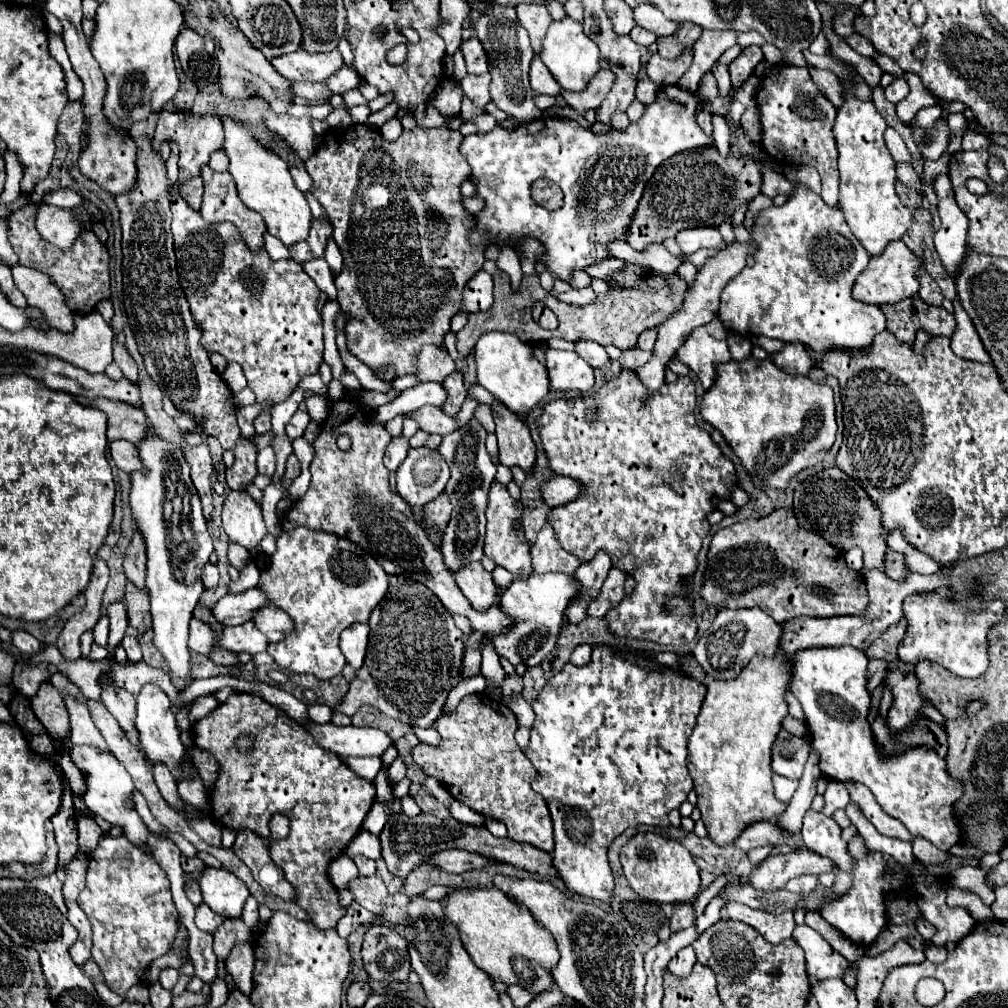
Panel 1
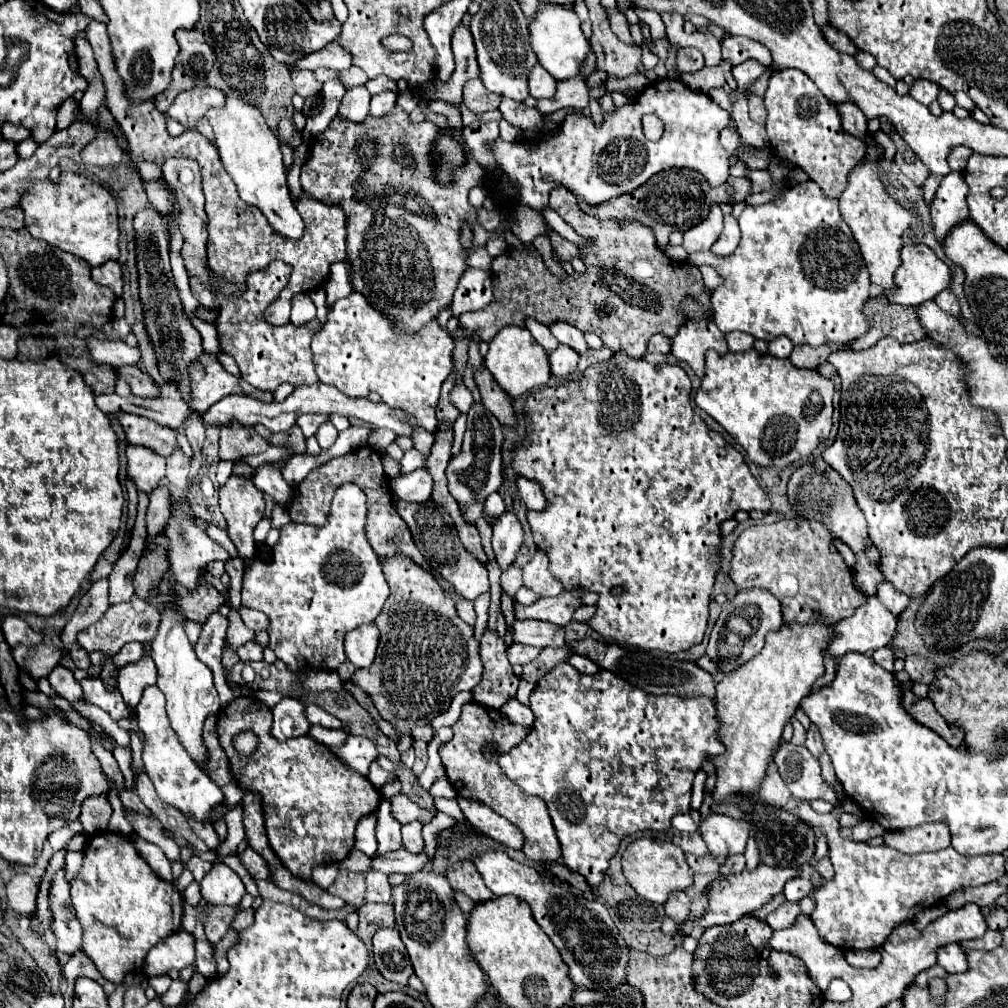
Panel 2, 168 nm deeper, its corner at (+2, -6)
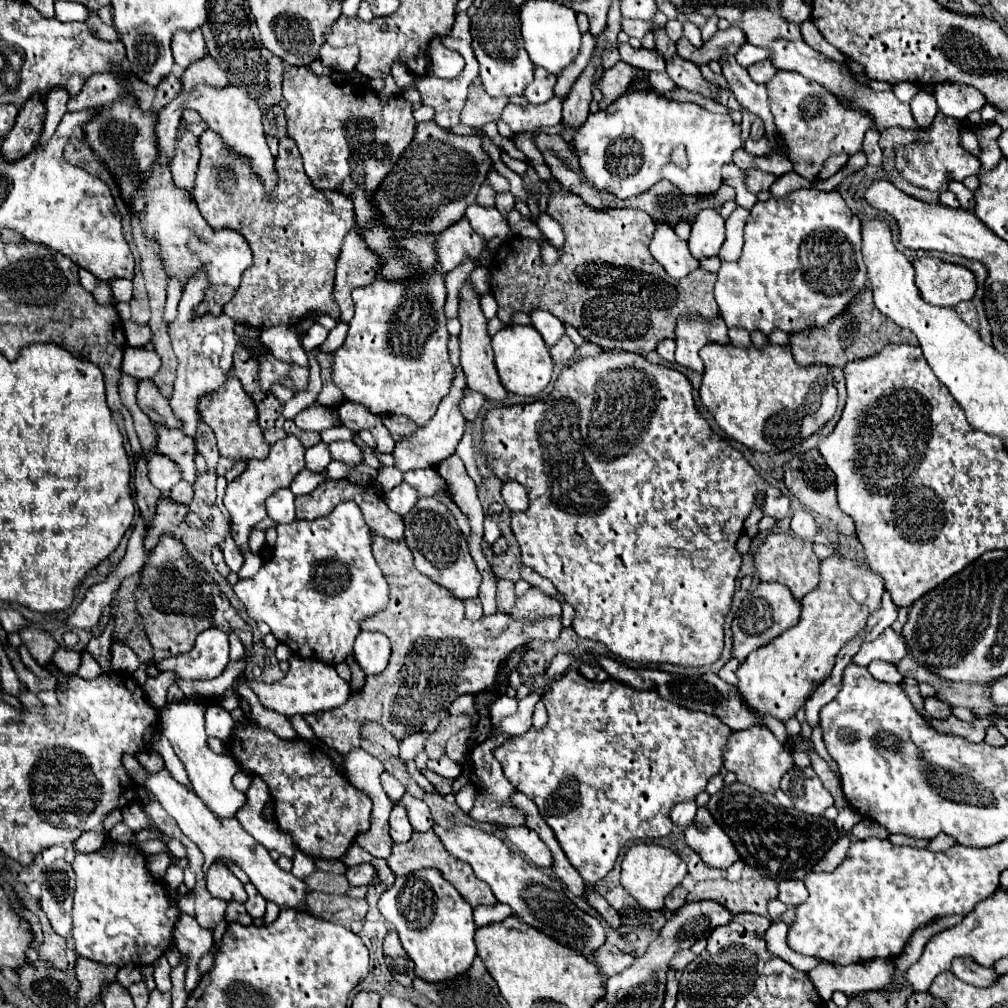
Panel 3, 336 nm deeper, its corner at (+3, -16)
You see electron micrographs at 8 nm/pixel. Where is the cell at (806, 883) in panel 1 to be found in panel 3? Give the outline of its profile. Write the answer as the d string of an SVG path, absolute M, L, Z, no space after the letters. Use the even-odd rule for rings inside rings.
M784 880L778 886L778 900L786 906L802 904L808 898L808 890L802 880Z

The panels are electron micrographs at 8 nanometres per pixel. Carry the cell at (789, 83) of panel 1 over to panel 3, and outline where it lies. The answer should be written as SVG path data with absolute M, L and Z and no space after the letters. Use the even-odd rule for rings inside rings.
M778 70L776 76L766 84L766 90L776 128L786 140L786 154L794 164L794 172L806 180L816 180L816 174L830 154L856 154L862 150L864 134L874 128L874 118L868 112L850 108L824 86L806 80L798 72Z

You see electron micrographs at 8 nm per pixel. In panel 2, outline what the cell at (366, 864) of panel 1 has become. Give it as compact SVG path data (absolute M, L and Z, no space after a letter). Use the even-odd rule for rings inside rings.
M353 848L351 852L349 852L349 856L345 858L345 860L341 860L339 864L337 864L341 870L349 870L349 872L367 872L369 868L371 868L371 858L367 856L367 854L363 854L361 850L357 850L357 848Z

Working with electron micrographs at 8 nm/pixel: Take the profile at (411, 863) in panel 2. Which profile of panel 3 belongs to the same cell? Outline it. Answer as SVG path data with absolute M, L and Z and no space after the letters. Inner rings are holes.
M370 864L350 866L350 868L346 868L346 872L344 872L346 880L350 882L350 886L364 886L364 884L370 884L372 878L374 878L374 874L376 874L376 870L374 870L374 866L370 866Z

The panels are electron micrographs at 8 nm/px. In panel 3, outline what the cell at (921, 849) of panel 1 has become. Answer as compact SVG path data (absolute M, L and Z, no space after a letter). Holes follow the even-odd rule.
M938 834L936 838L932 838L932 842L930 842L928 848L932 848L934 852L946 852L952 844L956 844L956 840L954 840L952 836L948 836L948 834Z

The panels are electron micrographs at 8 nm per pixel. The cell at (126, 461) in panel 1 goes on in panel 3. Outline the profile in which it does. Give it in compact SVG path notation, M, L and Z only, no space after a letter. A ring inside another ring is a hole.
M148 454L148 476L150 482L166 496L174 484L182 480L180 468L162 454Z

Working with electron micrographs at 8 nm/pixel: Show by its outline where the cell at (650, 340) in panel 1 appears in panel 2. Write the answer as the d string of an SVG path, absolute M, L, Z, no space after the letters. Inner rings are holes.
M655 334L653 338L649 338L647 352L655 352L655 354L669 354L669 352L671 352L669 338L665 338L665 336L661 336L661 334Z

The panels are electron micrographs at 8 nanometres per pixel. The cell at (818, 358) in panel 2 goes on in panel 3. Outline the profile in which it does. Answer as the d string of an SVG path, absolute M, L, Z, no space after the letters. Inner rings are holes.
M866 284L866 288L862 288L856 298L852 300L852 304L844 310L846 314L838 314L836 318L832 318L830 324L826 326L818 326L818 328L808 328L802 332L796 332L790 336L790 348L794 354L794 360L802 366L808 364L828 364L828 366L840 366L844 368L848 362L856 362L862 358L870 358L876 356L884 346L888 346L890 342L894 344L918 344L916 336L904 328L900 328L896 322L888 320L888 316L880 314L880 310L874 306L872 300L872 290Z

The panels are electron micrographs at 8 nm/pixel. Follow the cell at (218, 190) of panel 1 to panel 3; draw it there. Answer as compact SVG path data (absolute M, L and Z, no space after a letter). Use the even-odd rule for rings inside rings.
M206 130L200 136L200 150L202 158L198 164L195 179L194 200L212 228L232 228L246 236L252 252L254 252L254 266L244 272L244 280L230 300L223 308L223 313L236 320L238 324L246 324L258 330L266 330L272 326L294 326L300 320L308 318L310 312L326 312L334 320L340 320L340 308L334 300L334 276L336 276L336 260L340 256L340 244L354 226L354 204L352 198L338 190L320 190L312 184L306 176L302 166L302 156L296 148L292 138L282 138L276 158L276 172L278 182L272 190L272 196L264 192L260 178L254 174L250 160L230 152L224 140Z

